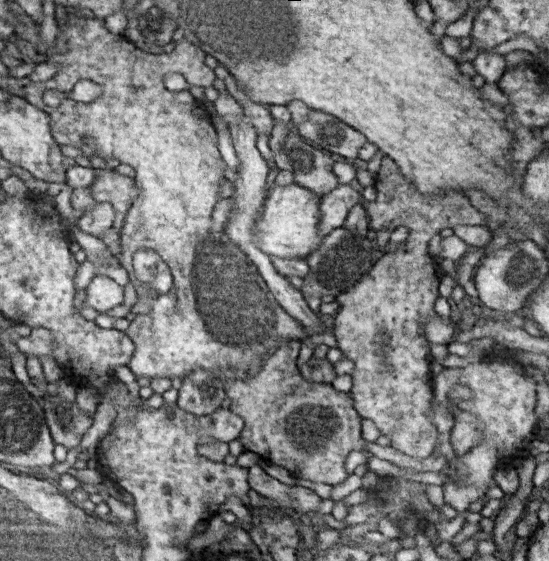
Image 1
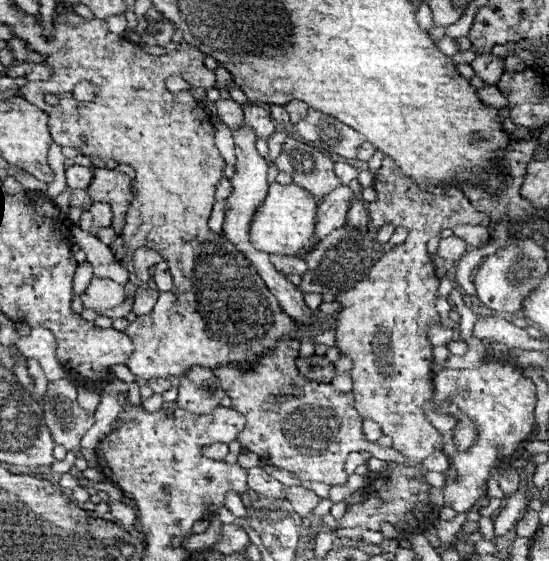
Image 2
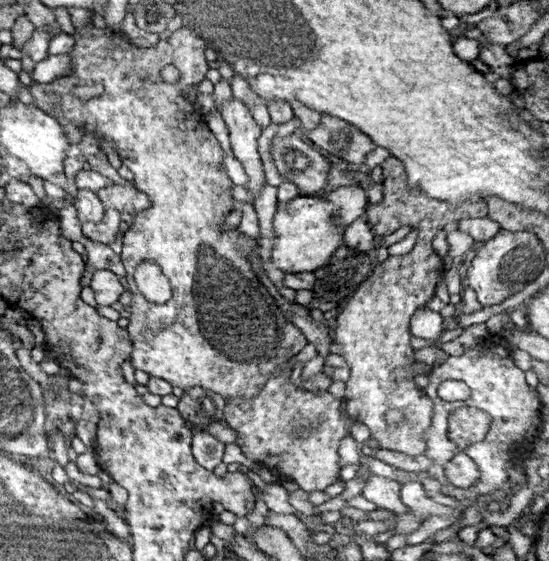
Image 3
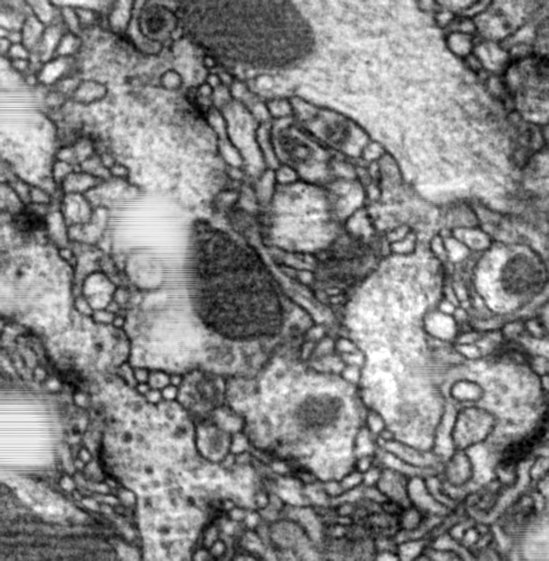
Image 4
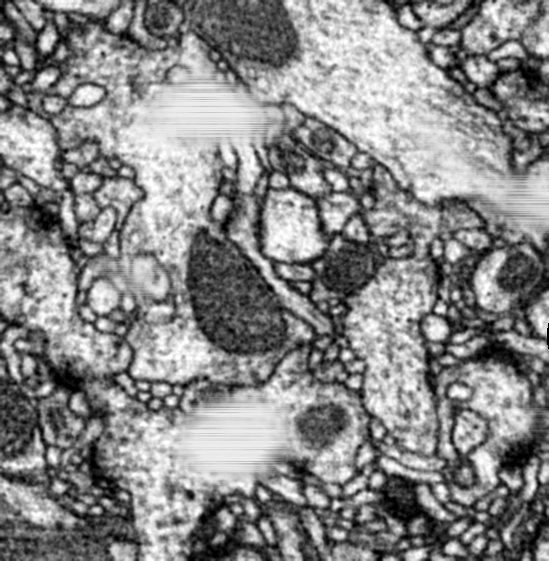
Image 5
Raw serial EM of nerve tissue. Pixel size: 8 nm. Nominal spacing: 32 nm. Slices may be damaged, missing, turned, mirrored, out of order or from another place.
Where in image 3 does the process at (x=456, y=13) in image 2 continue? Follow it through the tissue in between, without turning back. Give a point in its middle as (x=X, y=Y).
(x=462, y=0)

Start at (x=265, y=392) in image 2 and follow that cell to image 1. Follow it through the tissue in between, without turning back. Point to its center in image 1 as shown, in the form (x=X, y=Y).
(x=310, y=428)

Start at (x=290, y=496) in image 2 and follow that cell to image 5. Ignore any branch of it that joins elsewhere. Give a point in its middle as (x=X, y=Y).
(x=315, y=495)

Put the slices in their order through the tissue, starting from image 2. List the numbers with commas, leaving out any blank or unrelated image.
2, 1, 5, 4, 3

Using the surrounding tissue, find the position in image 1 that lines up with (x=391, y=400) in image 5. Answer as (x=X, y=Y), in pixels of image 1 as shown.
(x=383, y=402)

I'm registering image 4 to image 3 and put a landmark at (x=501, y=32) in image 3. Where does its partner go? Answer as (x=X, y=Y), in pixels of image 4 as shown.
(x=494, y=27)

